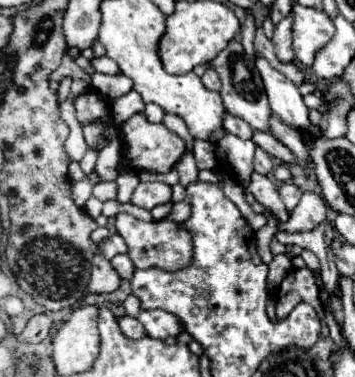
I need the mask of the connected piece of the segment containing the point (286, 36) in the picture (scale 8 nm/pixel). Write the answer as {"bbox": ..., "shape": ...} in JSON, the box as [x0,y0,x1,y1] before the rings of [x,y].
{"bbox":[273,16,293,62],"shape":[[[287,16],[285,20],[281,20],[275,26],[273,32],[273,44],[275,44],[275,54],[281,62],[293,62],[293,50],[291,50],[291,16]]]}

